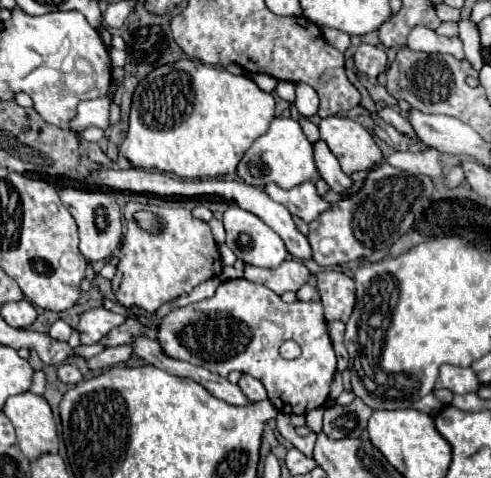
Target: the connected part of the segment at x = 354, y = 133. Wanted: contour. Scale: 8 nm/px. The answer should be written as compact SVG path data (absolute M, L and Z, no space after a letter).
M328 116L320 120L320 138L330 146L346 174L358 170L370 170L384 160L382 150L374 142L372 134L350 118Z

